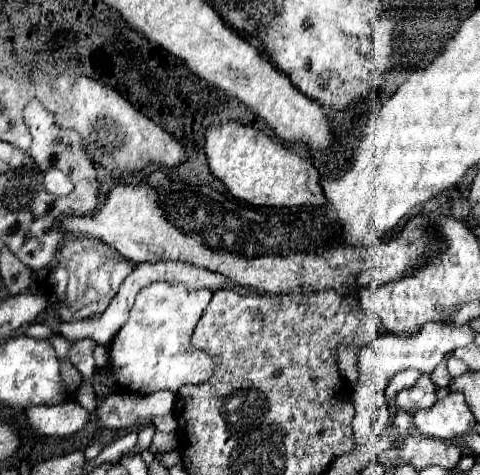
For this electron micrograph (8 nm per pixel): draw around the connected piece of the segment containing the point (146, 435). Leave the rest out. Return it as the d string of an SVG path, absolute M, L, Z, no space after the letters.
M148 426L148 428L140 430L140 432L138 432L138 444L136 444L136 450L134 450L134 452L142 452L142 450L146 450L146 448L150 446L150 442L152 442L154 432L156 432L154 426Z

